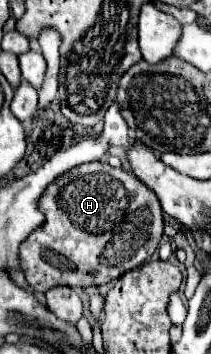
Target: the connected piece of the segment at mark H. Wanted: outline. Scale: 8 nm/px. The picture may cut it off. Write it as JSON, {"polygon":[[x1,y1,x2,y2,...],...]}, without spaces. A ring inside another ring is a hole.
{"polygon":[[89,161,89,163,83,163,83,165,77,165,69,171,65,171,61,177,57,177,41,195,39,199,39,209,43,211,45,215,45,223,41,227,37,227,19,247,19,261,21,261,21,271,25,273,25,279,27,283,31,285,33,291,49,291,53,287,59,287,59,285,67,285,67,287,93,287,93,285,105,285,109,283,111,279,117,279,119,275,139,267,147,257,151,257,155,253,155,249,159,247,161,243,161,237,163,237,163,209,161,209,161,203,157,201,157,195,147,187,143,185,137,177,131,177,131,173,123,171,123,169,115,169,111,167,109,163,103,163,103,161]]}

